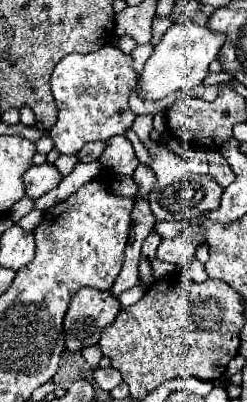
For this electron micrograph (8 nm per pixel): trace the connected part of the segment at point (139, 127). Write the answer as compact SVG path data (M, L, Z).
M141 114L135 118L131 130L139 136L139 140L143 142L143 146L149 150L151 154L151 168L155 172L155 186L149 192L149 204L153 214L157 216L157 220L191 220L195 216L199 216L201 212L209 212L209 210L217 210L219 202L221 202L221 194L223 188L217 186L217 182L207 174L189 174L187 164L181 156L173 154L171 150L167 150L167 146L163 144L153 144L153 140L149 138L151 130L153 130L153 116L149 114Z

